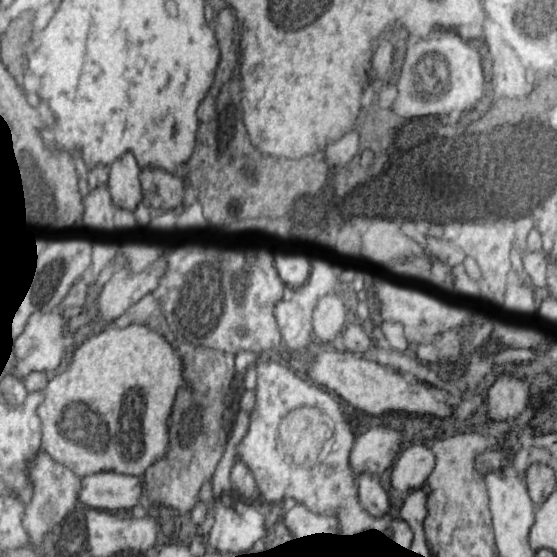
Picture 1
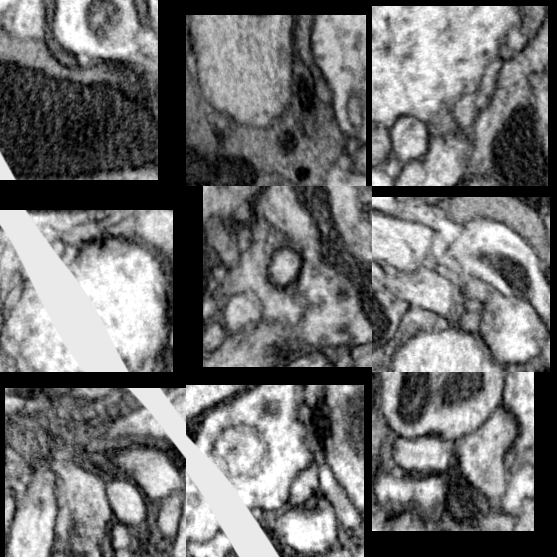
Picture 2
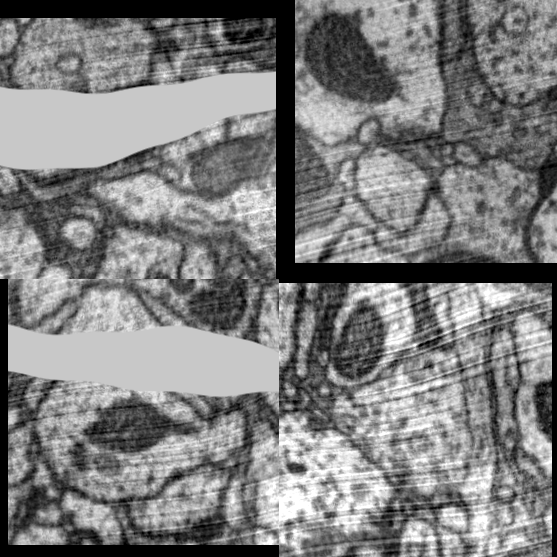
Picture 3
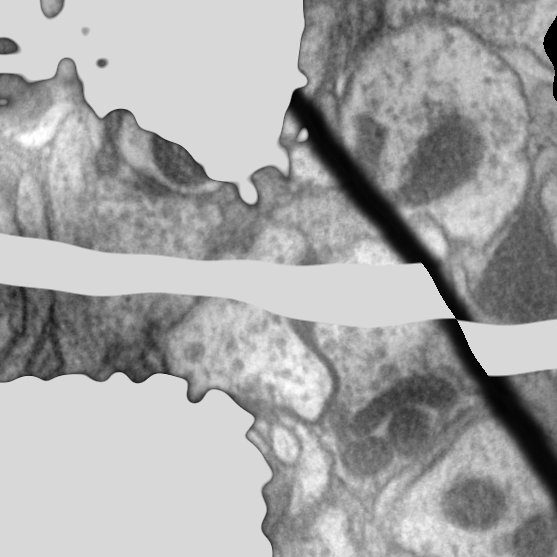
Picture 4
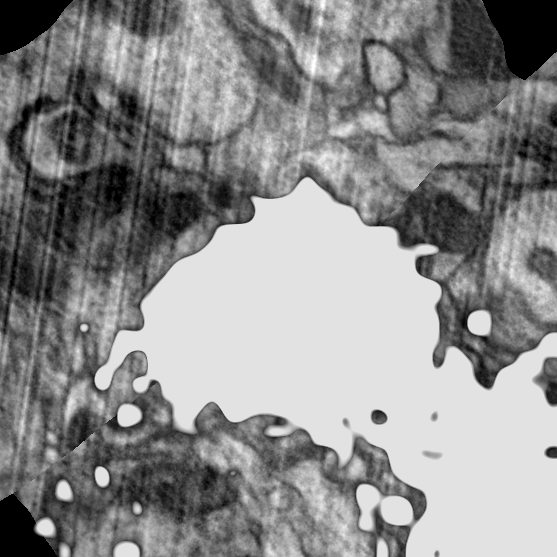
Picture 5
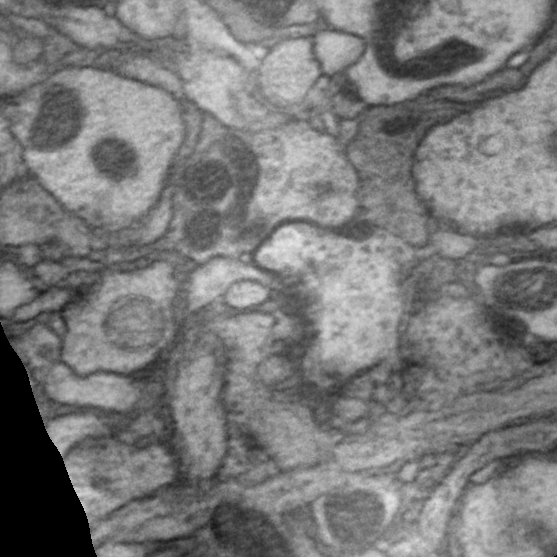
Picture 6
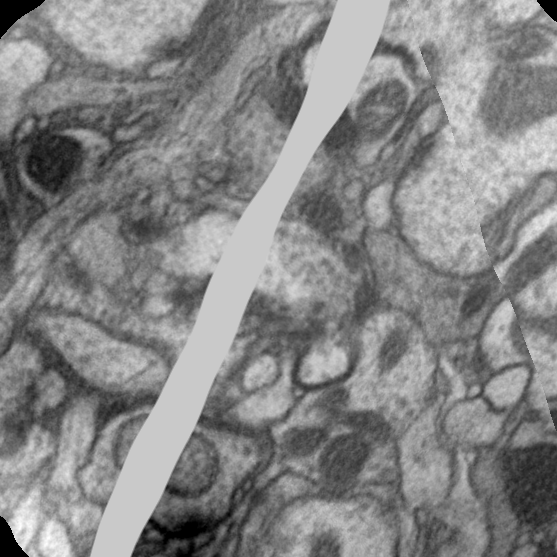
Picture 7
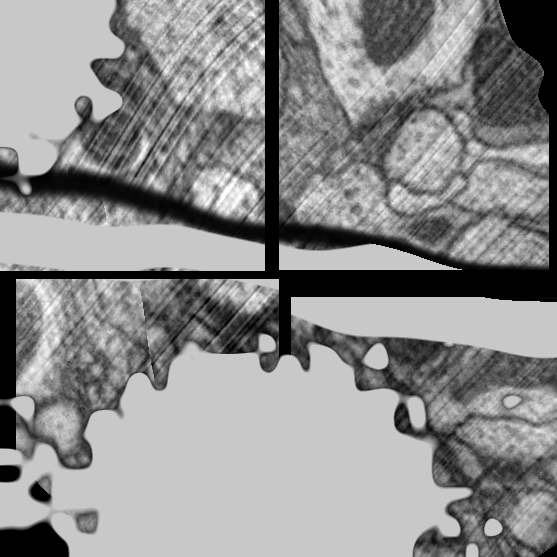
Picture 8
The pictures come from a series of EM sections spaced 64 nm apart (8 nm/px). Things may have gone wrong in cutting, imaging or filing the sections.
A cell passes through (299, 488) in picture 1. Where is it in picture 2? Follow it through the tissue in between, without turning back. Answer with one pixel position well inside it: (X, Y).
(195, 514)

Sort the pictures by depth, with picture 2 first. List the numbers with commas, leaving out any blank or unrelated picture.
2, 1, 5, 7, 6, 4, 3, 8

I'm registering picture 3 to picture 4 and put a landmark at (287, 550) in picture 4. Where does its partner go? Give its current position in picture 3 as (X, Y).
(20, 216)

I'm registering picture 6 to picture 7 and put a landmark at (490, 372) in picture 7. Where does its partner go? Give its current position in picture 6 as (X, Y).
(345, 75)

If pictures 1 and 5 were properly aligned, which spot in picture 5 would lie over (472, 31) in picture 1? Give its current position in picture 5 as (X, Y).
(12, 120)

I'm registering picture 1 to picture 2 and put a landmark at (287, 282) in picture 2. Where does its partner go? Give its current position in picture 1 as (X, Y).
(287, 278)

